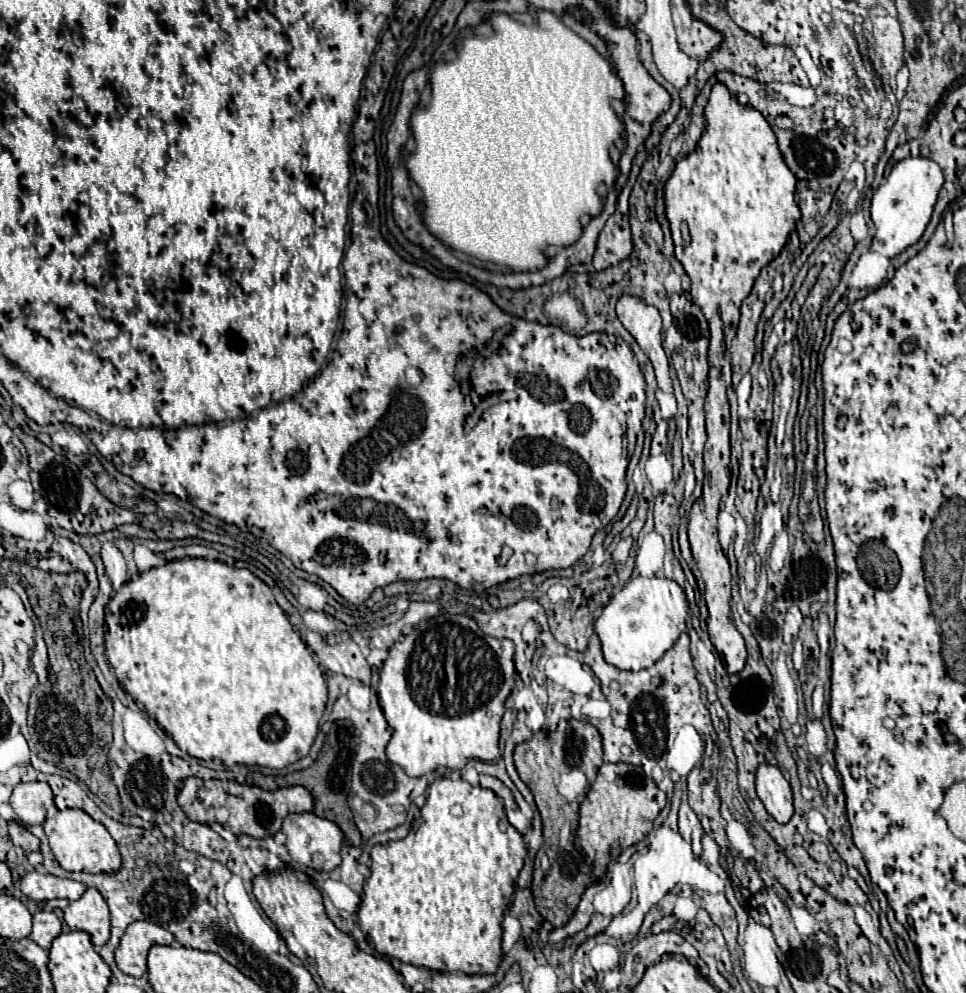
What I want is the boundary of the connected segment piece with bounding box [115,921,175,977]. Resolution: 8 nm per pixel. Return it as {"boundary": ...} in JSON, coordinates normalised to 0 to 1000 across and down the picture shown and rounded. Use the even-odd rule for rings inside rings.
{"boundary":[[[140,927],[131,934],[119,958],[121,974],[136,984],[148,984],[152,980],[154,956],[158,952],[177,952],[179,948],[181,944],[169,934],[154,927]]]}

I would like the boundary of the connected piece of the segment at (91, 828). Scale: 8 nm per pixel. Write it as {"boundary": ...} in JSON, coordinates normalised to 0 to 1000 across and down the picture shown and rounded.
{"boundary":[[[65,815],[47,827],[47,841],[61,871],[69,877],[86,879],[121,879],[125,875],[125,859],[113,837],[96,827],[84,815]]]}

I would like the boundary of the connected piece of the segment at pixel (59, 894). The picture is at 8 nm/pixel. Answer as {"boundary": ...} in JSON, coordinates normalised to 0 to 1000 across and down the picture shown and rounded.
{"boundary":[[[32,877],[22,885],[22,899],[28,905],[34,905],[38,909],[51,907],[51,905],[71,905],[78,907],[88,899],[88,891],[76,885],[63,885],[53,879]]]}

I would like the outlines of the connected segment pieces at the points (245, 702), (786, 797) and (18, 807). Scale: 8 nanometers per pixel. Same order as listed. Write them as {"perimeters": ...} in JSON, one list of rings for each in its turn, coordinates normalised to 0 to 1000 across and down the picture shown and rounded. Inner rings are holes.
{"perimeters":[[[[183,563],[183,565],[173,565],[169,571],[154,573],[152,577],[144,577],[142,581],[134,583],[125,593],[117,597],[113,603],[113,609],[109,611],[109,627],[111,627],[111,637],[109,637],[109,660],[113,668],[119,672],[119,680],[125,688],[125,692],[142,706],[148,708],[150,716],[154,722],[163,726],[163,730],[179,742],[183,752],[187,756],[194,756],[198,762],[218,766],[227,764],[233,770],[268,770],[268,772],[281,772],[281,774],[291,774],[307,764],[316,762],[328,742],[330,736],[330,726],[336,716],[339,708],[339,690],[334,684],[334,678],[330,670],[326,668],[324,660],[320,658],[318,650],[312,646],[312,641],[303,635],[303,629],[299,627],[297,619],[293,613],[287,609],[281,593],[264,581],[256,573],[245,573],[237,571],[229,565],[220,563]]],[[[788,768],[784,772],[784,784],[782,784],[784,803],[790,807],[794,819],[804,829],[815,829],[821,821],[821,801],[817,787],[811,782],[811,778],[796,768]]],[[[42,787],[20,789],[13,795],[11,813],[18,819],[18,827],[26,833],[42,831],[53,811],[55,811],[55,799],[49,789]]]]}

